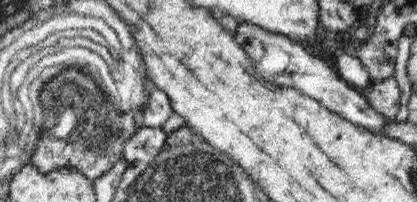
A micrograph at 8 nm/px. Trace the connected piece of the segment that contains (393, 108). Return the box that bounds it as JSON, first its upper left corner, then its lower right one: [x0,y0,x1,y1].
[361,78,400,118]

